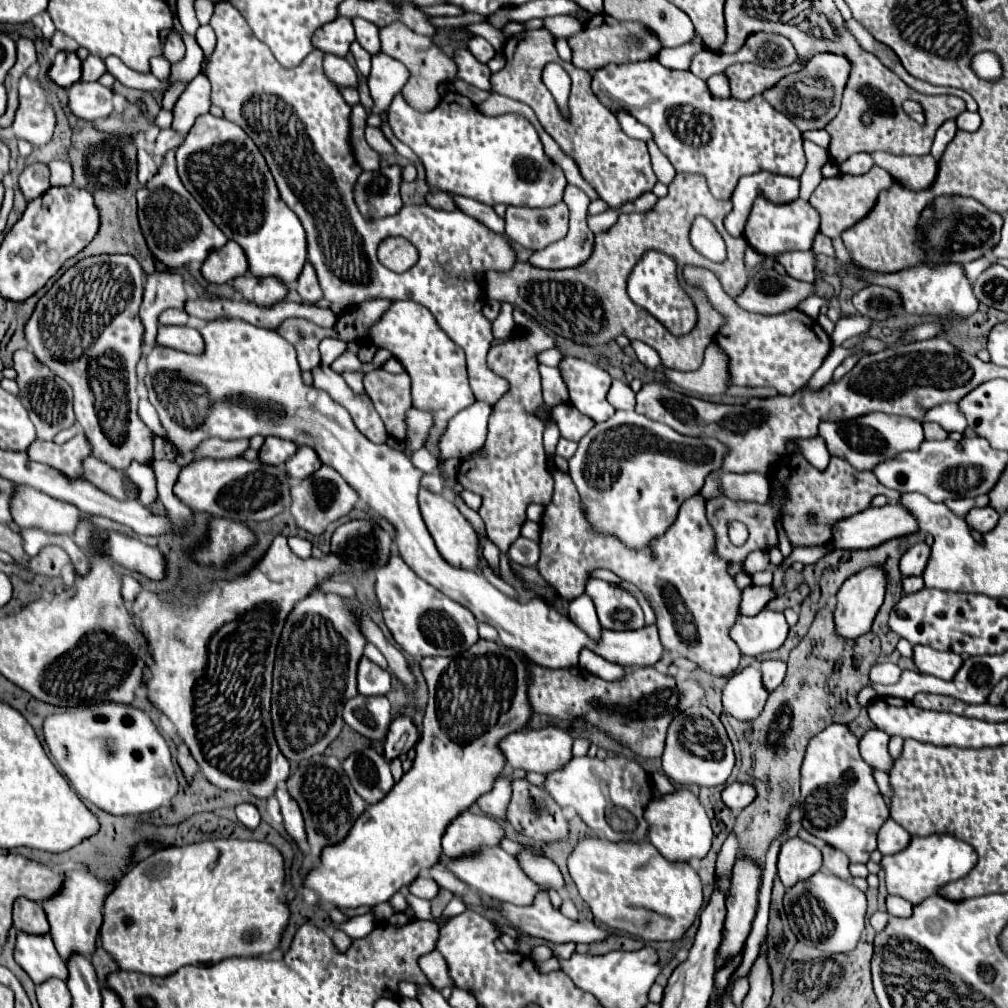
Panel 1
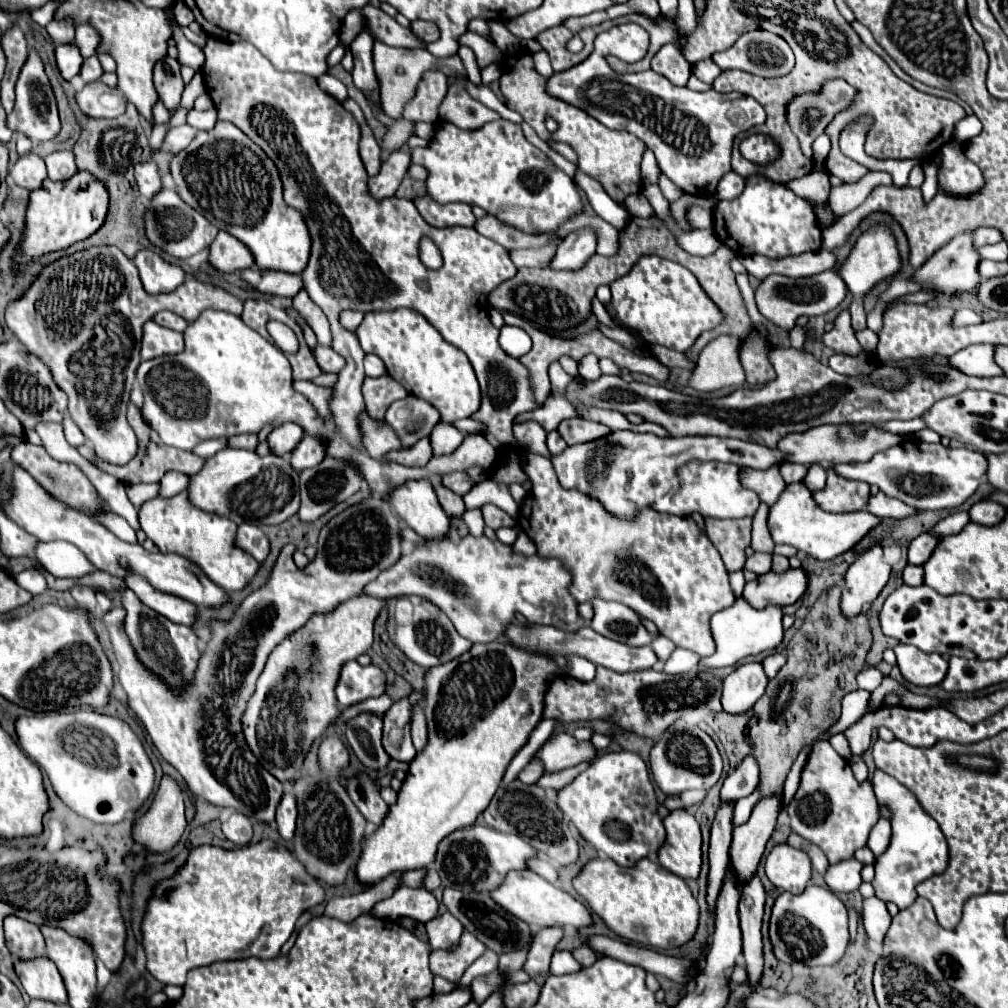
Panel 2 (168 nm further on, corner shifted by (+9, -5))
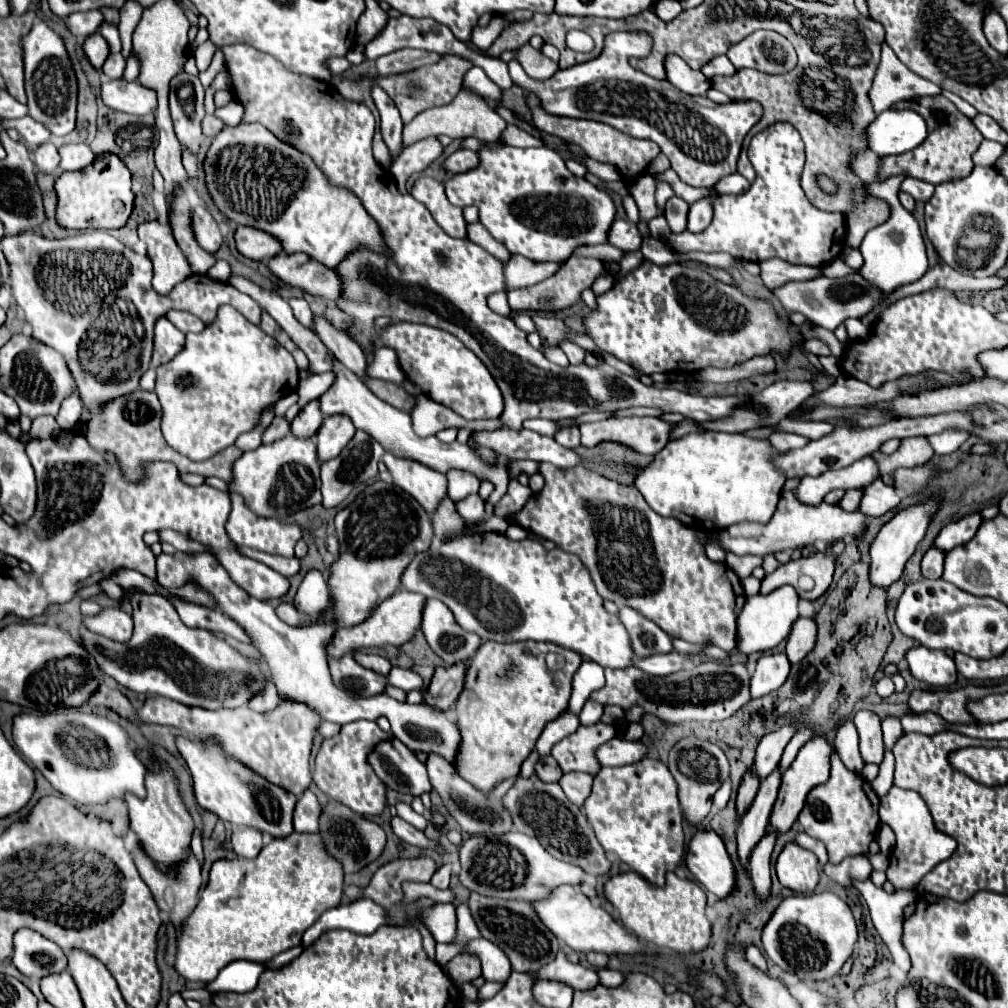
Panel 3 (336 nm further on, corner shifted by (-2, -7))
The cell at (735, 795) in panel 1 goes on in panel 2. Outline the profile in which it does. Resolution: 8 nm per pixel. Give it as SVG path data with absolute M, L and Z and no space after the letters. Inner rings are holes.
M749 754L749 758L743 758L743 762L727 774L721 788L721 800L731 802L749 796L757 784L759 784L759 766L755 762L755 756Z

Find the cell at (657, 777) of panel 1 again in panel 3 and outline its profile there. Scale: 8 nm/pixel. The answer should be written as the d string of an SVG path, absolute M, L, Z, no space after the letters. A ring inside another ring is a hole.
M724 782L720 790L714 794L714 810L722 810L730 798L730 782Z

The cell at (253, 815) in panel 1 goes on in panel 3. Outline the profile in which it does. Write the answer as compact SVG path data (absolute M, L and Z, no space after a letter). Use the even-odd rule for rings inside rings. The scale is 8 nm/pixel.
M236 826L232 832L232 848L242 858L254 858L262 850L262 832L250 826Z

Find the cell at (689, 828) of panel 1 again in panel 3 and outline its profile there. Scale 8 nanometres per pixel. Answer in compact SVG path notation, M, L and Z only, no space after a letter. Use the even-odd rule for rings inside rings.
M696 830L688 842L686 866L692 876L718 898L726 898L734 886L734 866L722 838L714 830Z

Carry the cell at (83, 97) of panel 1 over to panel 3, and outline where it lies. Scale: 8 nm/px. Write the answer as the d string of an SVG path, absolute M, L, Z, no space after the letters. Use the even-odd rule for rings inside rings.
M122 78L102 82L102 100L110 110L132 116L142 116L156 108L156 94L152 90Z

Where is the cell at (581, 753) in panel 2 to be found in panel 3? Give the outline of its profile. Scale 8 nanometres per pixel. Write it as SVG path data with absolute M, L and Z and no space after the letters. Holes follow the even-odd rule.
M612 738L600 748L596 748L594 756L602 766L622 766L632 764L634 760L642 760L646 748L640 742L626 742L622 738Z

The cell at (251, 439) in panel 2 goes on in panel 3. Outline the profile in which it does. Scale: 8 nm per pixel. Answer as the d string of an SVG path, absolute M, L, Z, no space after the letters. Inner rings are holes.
M280 416L280 418L274 418L272 424L264 430L264 436L262 436L262 444L272 444L280 438L284 438L286 434L290 432L290 424Z

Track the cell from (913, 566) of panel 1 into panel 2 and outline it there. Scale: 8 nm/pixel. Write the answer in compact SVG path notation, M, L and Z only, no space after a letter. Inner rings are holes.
M923 532L921 536L917 536L909 546L909 564L915 564L915 566L925 564L937 544L939 544L939 538L933 536L931 532Z

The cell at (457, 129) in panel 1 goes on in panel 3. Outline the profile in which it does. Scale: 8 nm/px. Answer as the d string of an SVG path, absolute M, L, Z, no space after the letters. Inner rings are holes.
M492 144L478 150L478 166L452 176L446 186L446 196L454 206L478 206L480 222L494 234L512 254L522 254L536 262L564 260L580 244L606 242L606 228L614 222L616 208L608 192L598 190L584 178L578 178L566 168L564 158L542 148L514 148L508 144ZM536 202L544 202L548 212L562 212L570 208L570 218L554 214L538 214Z

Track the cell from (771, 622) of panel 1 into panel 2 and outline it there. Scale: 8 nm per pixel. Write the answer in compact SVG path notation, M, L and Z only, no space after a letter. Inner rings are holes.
M741 596L733 602L733 606L717 612L713 616L713 638L717 642L717 652L709 658L703 658L699 662L701 668L721 668L721 666L733 666L741 658L759 654L765 650L775 650L783 640L783 624L781 624L783 612L781 606L765 606L761 610L753 608L747 600Z

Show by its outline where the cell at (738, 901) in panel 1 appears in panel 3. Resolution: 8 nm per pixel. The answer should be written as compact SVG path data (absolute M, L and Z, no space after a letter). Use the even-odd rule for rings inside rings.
M810 738L798 752L796 760L790 764L790 768L784 772L782 776L782 786L780 786L780 792L778 792L778 798L774 802L774 808L772 808L772 814L770 814L770 820L768 820L768 826L766 826L766 834L784 834L792 828L792 824L796 822L802 806L804 806L804 798L806 794L818 786L818 784L824 784L828 780L828 774L830 774L830 754L832 754L832 746L826 742L826 738Z

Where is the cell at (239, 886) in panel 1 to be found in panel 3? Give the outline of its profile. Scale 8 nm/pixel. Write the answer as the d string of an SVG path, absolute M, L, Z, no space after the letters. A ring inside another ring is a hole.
M292 832L286 838L272 838L256 858L234 858L234 860L216 860L210 870L208 884L198 898L196 908L178 932L176 944L176 972L194 982L212 982L218 972L234 960L252 960L268 962L280 952L294 948L302 942L302 934L330 908L340 904L344 888L344 872L338 860L326 856L322 848L322 838L316 834L296 834Z

